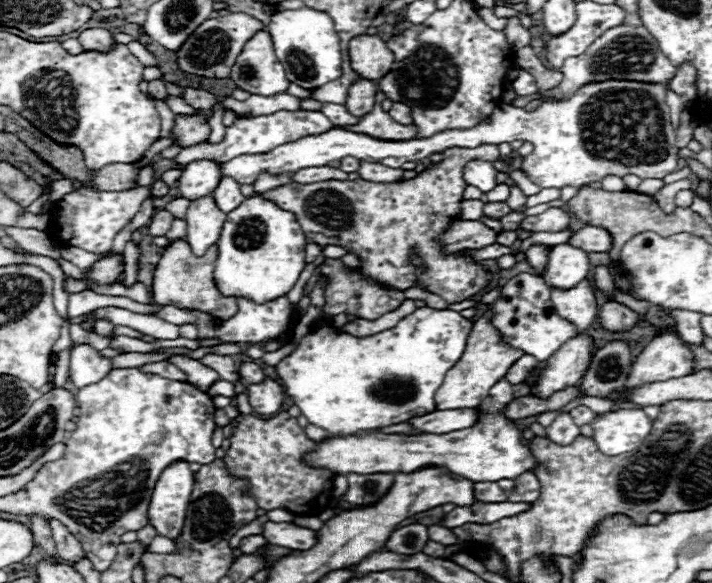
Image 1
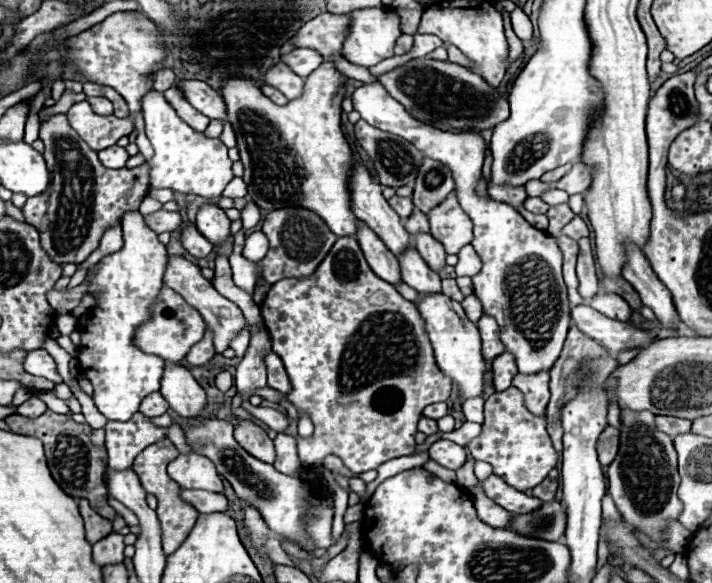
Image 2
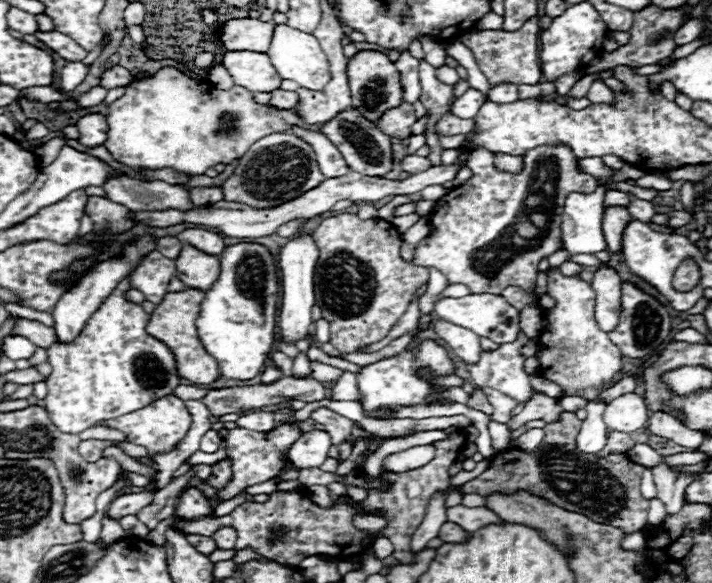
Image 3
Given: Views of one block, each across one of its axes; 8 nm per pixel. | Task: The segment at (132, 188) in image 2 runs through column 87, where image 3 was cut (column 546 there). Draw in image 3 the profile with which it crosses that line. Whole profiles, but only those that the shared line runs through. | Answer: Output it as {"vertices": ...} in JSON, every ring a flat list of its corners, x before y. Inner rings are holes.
{"vertices":[[542,144,524,152,522,170,518,174,498,170,494,158,496,154,484,148,476,148,470,152,466,164,472,170,472,178,460,184,458,188,450,190,436,202,430,214,430,226,436,228,436,232,432,238,424,238,418,244,414,260,424,268,438,268,448,278,450,284,456,282,466,284,472,290,472,294,502,294,502,290,508,286,520,286,528,290,534,288,538,262,564,246,560,216,568,192,590,194,598,186,590,174,580,172,578,158,566,144,558,146]]}

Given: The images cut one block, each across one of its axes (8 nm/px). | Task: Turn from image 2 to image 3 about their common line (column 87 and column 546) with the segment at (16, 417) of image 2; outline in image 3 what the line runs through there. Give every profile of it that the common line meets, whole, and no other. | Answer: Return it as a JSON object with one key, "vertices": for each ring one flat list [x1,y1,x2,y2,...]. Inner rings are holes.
{"vertices":[[562,412,558,422,544,426,546,436,536,452,518,452,518,448,512,448,494,454,488,470,496,474,480,474,472,482,466,482,462,486,462,494,486,496,494,490,528,490,530,494,550,500,558,508,584,514,600,524,610,524,626,532,644,528,648,500,640,494,642,466,628,460,626,454,608,454,598,458,596,454,576,452,578,430,580,420,574,414]]}

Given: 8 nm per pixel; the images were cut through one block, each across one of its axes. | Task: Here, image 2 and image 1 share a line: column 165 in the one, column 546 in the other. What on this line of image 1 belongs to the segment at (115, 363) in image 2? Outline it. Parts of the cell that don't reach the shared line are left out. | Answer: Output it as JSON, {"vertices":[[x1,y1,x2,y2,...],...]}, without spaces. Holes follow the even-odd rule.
{"vertices":[[534,244,526,250,526,260,532,266,532,270,538,276,544,276,546,272,546,264,548,264,548,256,550,256,550,248,544,244]]}

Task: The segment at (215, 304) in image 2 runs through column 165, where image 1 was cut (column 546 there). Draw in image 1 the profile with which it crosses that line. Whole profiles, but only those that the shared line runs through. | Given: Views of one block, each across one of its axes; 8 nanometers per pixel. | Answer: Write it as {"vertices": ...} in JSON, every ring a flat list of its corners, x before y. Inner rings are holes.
{"vertices":[[558,244,550,252,548,270,544,282,548,286,572,288,582,282,590,272,588,254,582,248,572,248,570,244]]}

